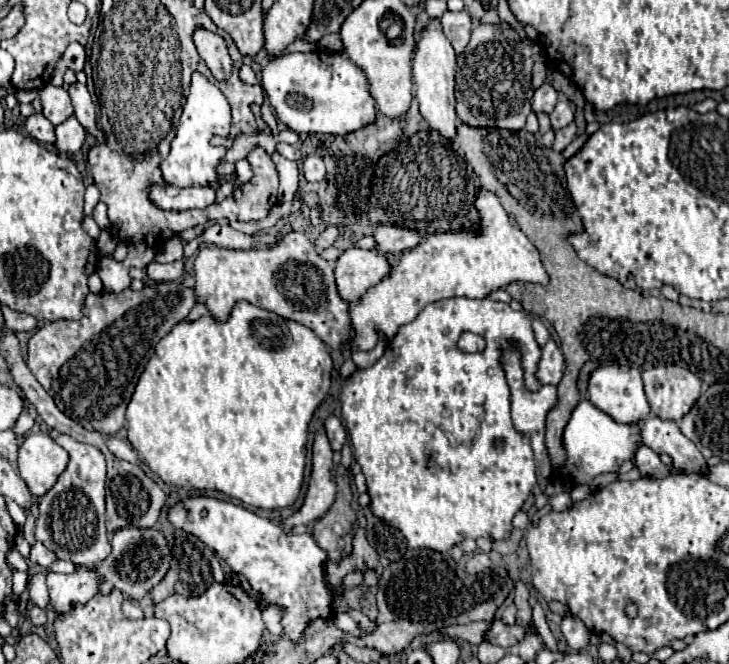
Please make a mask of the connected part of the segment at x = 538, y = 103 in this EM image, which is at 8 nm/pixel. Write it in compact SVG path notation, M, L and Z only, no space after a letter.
M544 83L540 89L536 89L534 93L534 103L532 103L532 111L544 111L544 113L552 113L554 105L558 101L558 91L550 85Z

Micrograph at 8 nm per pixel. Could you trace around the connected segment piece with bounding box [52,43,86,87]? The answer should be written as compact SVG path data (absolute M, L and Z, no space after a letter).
M70 43L70 47L64 51L64 55L60 57L60 61L56 63L54 67L54 73L52 73L52 85L62 85L62 75L66 69L72 69L72 71L82 71L84 69L84 61L86 61L86 55L84 55L84 47L80 43Z

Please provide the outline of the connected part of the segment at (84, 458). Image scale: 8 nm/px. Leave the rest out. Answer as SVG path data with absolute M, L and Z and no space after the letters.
M54 429L50 431L50 437L68 451L70 463L56 485L42 495L36 519L36 539L54 551L58 559L72 561L76 567L90 567L104 561L112 551L104 529L106 457L98 447L80 443Z

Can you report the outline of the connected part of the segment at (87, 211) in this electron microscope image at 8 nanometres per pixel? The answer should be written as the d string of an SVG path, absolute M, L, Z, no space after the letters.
M95 184L88 186L84 194L83 212L87 216L92 216L93 210L99 202L100 191Z

